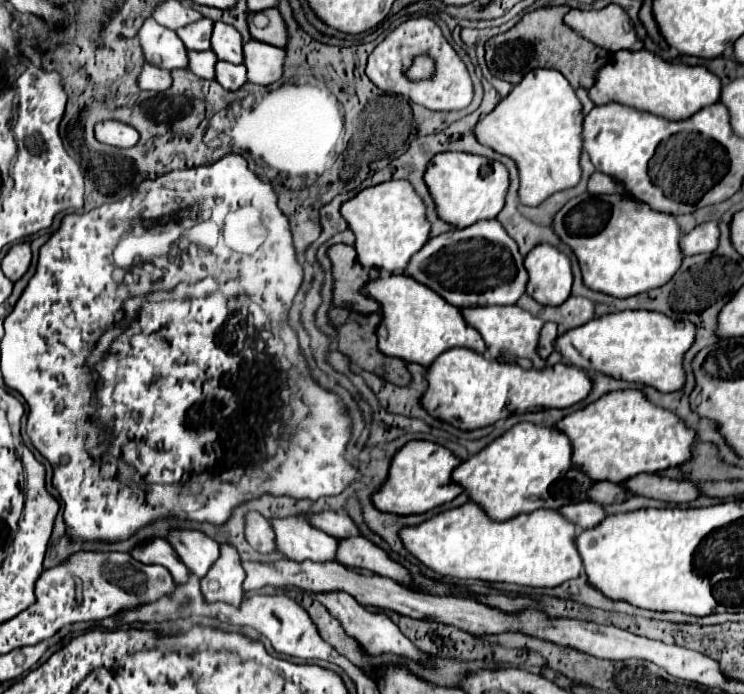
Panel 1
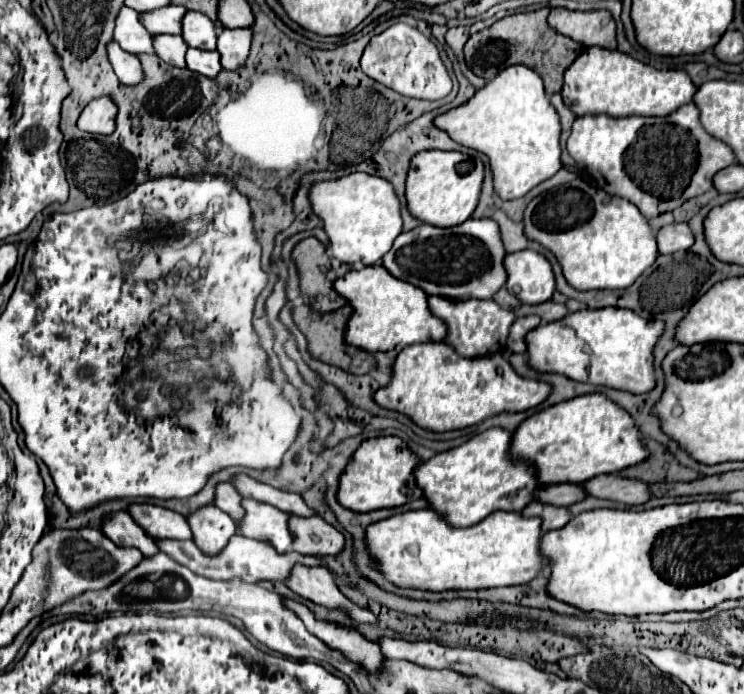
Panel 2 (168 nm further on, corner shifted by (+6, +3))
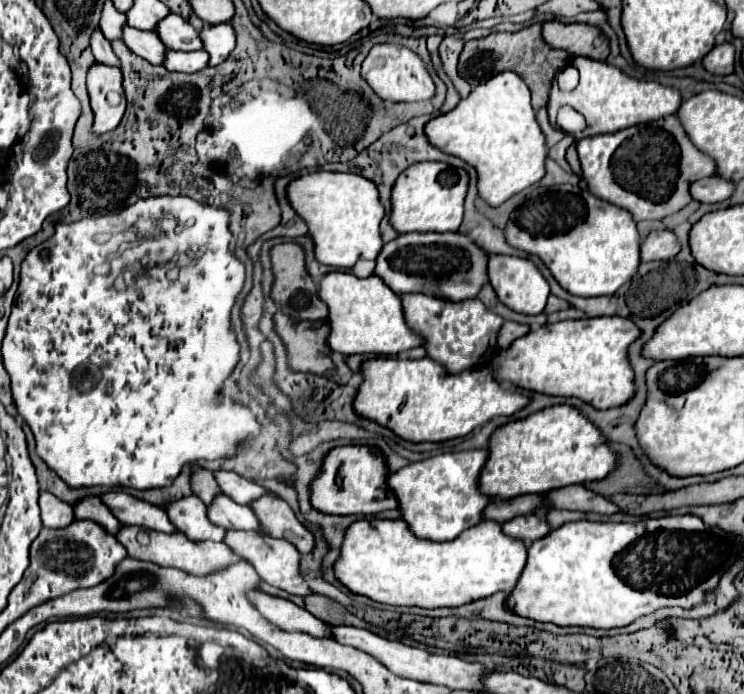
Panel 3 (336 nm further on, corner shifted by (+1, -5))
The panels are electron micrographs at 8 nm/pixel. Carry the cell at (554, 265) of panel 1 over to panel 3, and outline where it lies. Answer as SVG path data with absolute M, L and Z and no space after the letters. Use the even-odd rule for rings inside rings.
M490 254L488 260L488 276L490 286L496 290L498 298L512 310L522 314L540 314L546 306L546 300L550 296L550 286L538 266L532 260L518 258L518 256L496 256Z

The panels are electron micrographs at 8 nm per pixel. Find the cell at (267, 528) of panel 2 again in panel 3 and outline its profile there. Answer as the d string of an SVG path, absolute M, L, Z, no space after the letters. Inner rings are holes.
M224 494L208 506L208 518L226 530L250 530L256 534L266 534L250 506L236 504Z

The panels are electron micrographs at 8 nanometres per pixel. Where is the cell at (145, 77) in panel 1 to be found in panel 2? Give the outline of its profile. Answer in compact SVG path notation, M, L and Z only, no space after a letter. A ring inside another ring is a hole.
M111 40L107 44L107 56L109 56L109 62L111 62L117 78L123 84L139 84L139 80L143 78L143 72L141 72L139 60L133 54L123 52L123 48L119 48L119 44L115 44Z

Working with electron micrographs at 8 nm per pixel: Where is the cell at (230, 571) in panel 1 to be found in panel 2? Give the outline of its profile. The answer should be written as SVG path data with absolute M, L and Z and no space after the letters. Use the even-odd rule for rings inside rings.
M205 504L187 516L193 542L207 554L215 554L225 548L227 540L237 532L229 514L221 512L215 504Z

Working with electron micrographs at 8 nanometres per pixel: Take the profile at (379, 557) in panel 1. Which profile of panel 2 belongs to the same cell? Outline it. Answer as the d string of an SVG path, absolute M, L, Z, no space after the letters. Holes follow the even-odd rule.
M289 514L289 532L293 536L293 550L299 554L309 554L309 556L325 556L325 554L339 554L343 550L343 534L335 530L331 524L327 524L319 516L295 516Z

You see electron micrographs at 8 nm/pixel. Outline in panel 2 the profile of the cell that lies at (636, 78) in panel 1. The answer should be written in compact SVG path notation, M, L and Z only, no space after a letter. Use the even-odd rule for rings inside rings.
M599 46L585 48L577 60L563 74L561 96L565 106L575 116L609 114L623 116L667 116L675 108L693 100L695 86L681 70L655 70L619 50L605 50Z

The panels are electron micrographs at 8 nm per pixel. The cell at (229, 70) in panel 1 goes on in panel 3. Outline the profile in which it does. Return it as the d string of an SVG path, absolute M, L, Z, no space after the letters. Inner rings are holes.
M170 50L166 54L166 64L168 70L176 70L176 72L200 72L204 68L208 68L208 52L198 50L198 52L174 52Z

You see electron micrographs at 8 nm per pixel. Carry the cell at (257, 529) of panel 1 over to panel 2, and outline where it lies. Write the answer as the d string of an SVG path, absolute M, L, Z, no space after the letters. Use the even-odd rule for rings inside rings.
M219 482L215 486L215 506L219 506L223 512L227 512L233 520L239 520L243 516L241 496L229 482Z

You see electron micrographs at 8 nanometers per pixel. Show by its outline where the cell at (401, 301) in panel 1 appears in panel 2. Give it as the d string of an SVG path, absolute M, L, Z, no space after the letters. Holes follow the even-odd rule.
M363 266L361 270L351 270L333 282L333 290L353 308L345 328L345 342L355 348L367 352L399 352L411 344L441 342L445 338L447 326L431 314L425 292L413 284L395 280L383 266Z

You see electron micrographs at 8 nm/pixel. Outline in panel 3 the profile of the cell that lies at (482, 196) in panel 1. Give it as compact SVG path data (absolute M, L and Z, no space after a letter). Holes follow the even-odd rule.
M446 162L412 164L412 168L402 172L394 184L390 222L400 234L404 232L456 232L464 218L466 192L468 192L468 172L466 170L454 170Z

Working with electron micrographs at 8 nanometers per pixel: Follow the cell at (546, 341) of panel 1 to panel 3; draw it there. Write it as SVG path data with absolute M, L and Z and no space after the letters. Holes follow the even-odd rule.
M506 322L502 328L500 328L500 334L498 334L498 346L502 350L510 348L512 340L520 338L520 336L526 336L530 332L530 326L526 324L518 324L518 322Z

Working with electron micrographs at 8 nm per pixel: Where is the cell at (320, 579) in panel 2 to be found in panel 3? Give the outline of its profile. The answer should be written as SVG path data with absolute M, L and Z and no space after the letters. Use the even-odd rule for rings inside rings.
M226 532L224 542L236 550L240 556L244 556L260 574L260 578L264 582L268 582L274 588L286 590L288 594L296 594L296 596L310 596L312 590L308 586L308 582L304 580L302 572L300 572L300 552L296 550L296 546L292 546L286 540L278 540L278 538L270 538L270 536L260 536L256 532Z

